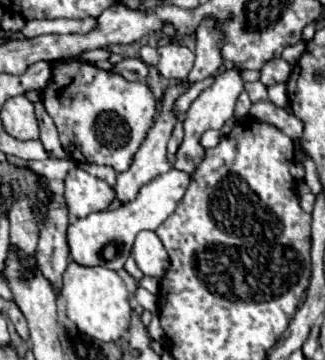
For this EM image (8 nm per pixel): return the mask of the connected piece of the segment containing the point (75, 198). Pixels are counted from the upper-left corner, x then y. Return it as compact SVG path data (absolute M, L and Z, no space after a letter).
M73 168L65 178L65 200L69 212L77 218L105 210L113 202L113 198L113 188L105 180L91 176L83 168Z

